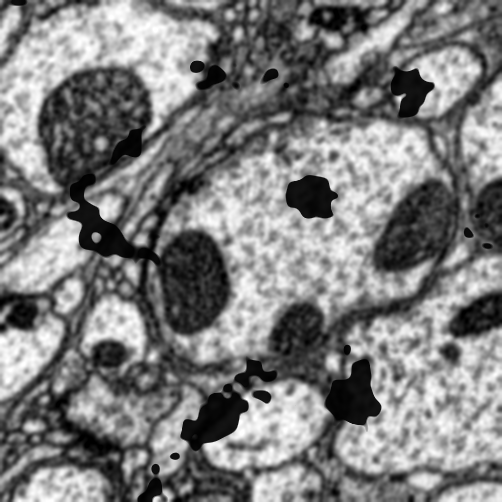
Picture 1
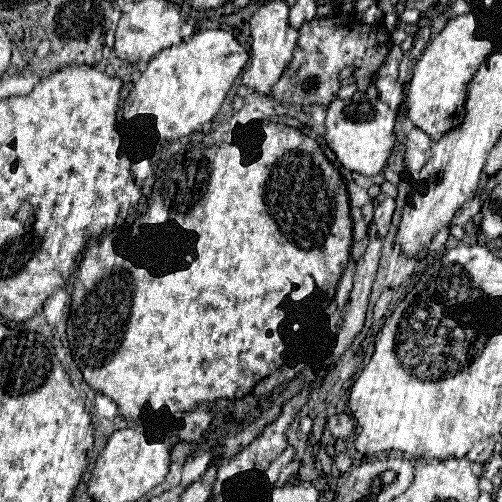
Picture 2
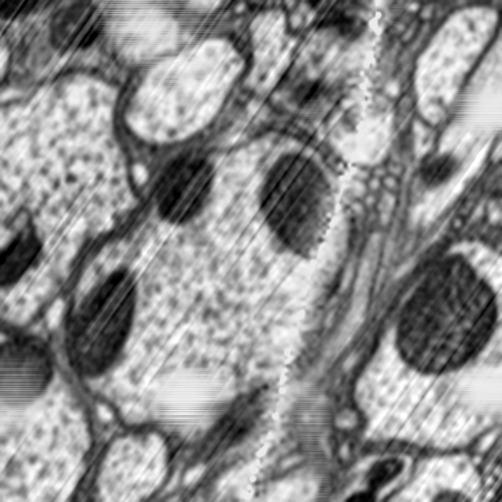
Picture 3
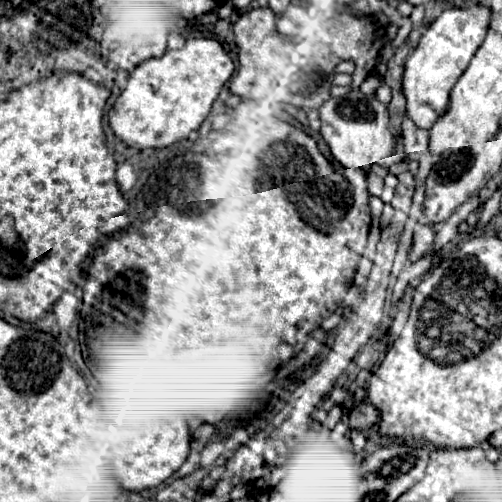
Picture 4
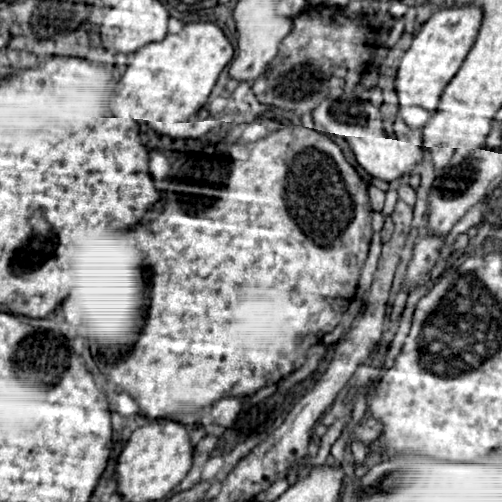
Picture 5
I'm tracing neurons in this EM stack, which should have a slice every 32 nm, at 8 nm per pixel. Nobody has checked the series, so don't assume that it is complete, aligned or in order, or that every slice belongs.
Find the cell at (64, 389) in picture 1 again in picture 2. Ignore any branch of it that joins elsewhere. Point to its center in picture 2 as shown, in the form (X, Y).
(387, 80)

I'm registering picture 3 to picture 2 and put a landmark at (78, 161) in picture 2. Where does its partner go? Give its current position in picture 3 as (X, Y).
(76, 169)

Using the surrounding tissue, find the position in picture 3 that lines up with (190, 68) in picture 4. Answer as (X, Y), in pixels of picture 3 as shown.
(204, 64)

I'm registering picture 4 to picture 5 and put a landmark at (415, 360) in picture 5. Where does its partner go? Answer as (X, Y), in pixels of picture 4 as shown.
(415, 345)

